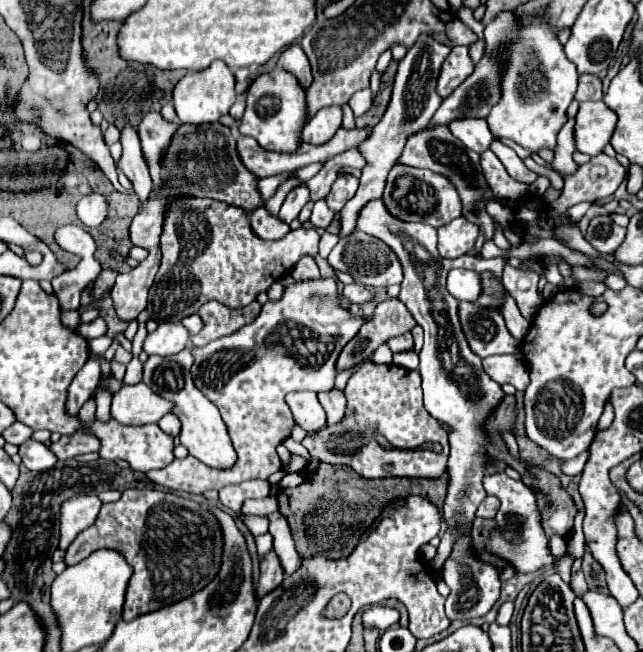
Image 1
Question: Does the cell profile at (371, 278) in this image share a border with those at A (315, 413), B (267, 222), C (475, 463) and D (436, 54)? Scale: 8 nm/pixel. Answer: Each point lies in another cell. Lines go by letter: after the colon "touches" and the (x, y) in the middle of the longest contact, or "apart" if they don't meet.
A: apart
B: apart
C: touches (389, 247)
D: touches (348, 233)

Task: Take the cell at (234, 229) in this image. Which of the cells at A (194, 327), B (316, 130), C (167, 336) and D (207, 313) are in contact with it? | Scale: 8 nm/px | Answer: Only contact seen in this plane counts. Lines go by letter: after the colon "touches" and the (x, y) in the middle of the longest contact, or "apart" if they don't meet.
A: touches (188, 315)
B: apart
C: touches (169, 321)
D: touches (224, 304)

